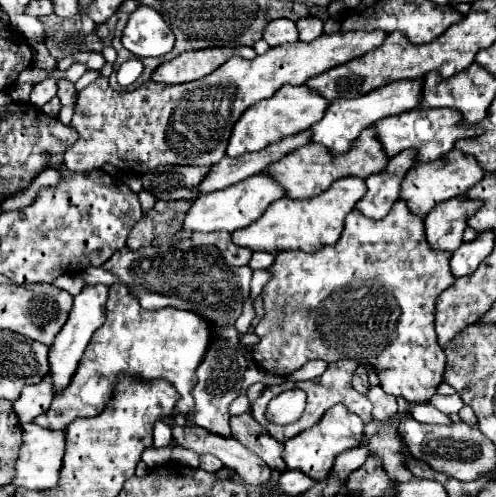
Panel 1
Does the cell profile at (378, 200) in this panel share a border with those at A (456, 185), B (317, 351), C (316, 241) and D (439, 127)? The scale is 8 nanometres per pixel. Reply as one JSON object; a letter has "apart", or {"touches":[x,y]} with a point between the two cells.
{"A":{"touches":[402,180]},"B":{"touches":[374,218]},"C":{"touches":[362,196]},"D":{"touches":[405,150]}}

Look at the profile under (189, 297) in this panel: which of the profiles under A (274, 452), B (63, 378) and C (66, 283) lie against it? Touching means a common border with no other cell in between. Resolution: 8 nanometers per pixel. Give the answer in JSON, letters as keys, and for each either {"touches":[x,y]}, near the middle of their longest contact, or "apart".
{"A":{"touches":[229,426]},"B":{"touches":[97,283]},"C":{"touches":[81,279]}}

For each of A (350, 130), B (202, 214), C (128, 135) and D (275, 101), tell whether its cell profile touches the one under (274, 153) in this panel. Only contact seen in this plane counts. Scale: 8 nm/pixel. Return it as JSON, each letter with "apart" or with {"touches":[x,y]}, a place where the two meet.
{"A":{"touches":[309,135]},"B":{"touches":[229,186]},"C":{"touches":[218,160]},"D":{"touches":[266,146]}}

